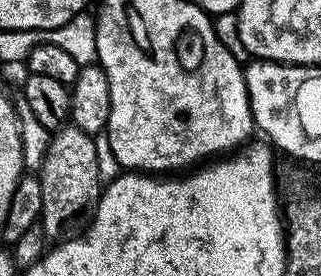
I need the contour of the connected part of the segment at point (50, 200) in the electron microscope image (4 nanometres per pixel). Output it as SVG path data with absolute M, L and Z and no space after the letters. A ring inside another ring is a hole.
M67 124L61 130L53 131L40 171L44 188L40 223L47 239L62 240L73 235L79 229L77 218L85 219L88 211L100 197L104 183L102 177L98 175L94 139L95 135L84 132L73 124Z

